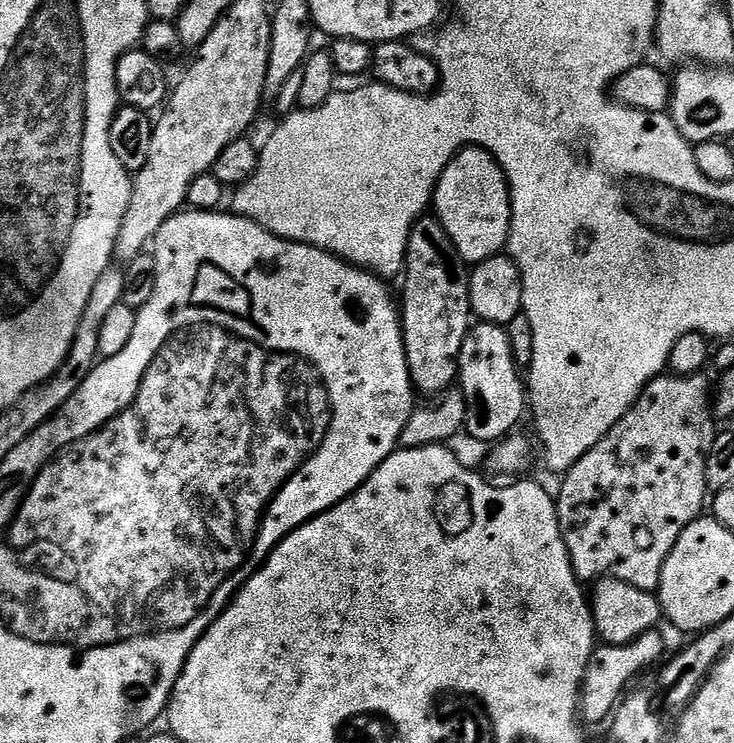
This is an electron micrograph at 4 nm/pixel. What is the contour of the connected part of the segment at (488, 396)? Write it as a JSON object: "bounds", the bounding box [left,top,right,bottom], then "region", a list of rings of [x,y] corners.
{"bounds":[458,322,530,445],"region":[[[476,322],[469,327],[460,351],[458,384],[464,387],[462,395],[468,404],[467,435],[491,445],[517,431],[516,423],[524,412],[526,416],[530,401],[521,365],[517,364],[508,333],[501,325]]]}

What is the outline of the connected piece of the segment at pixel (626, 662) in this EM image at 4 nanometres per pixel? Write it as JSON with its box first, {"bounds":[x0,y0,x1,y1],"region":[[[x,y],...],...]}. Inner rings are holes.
{"bounds":[580,630,664,725],"region":[[[653,630],[642,634],[634,640],[626,644],[605,644],[601,643],[596,649],[592,651],[592,657],[588,663],[588,669],[584,675],[584,686],[580,689],[580,714],[585,725],[591,724],[603,725],[605,721],[611,717],[612,713],[616,711],[616,705],[620,703],[622,697],[629,691],[631,682],[635,676],[640,676],[647,670],[651,664],[659,665],[661,663],[660,655],[664,652],[664,636],[660,630]]]}

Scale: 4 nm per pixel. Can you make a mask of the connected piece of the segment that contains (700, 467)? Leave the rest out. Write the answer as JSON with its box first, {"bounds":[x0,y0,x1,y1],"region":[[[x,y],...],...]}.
{"bounds":[555,374,718,593],"region":[[[661,374],[655,380],[651,380],[644,387],[643,394],[634,402],[630,411],[616,423],[614,430],[610,430],[610,434],[606,434],[606,438],[602,438],[602,442],[598,442],[598,446],[591,448],[569,472],[563,473],[561,480],[564,481],[560,484],[560,496],[558,492],[555,497],[556,513],[560,519],[560,528],[564,531],[564,541],[568,547],[568,553],[572,555],[572,565],[580,581],[595,582],[611,578],[626,582],[643,592],[655,593],[659,589],[662,566],[666,562],[670,550],[678,542],[682,530],[686,530],[686,526],[690,526],[690,522],[701,519],[703,512],[700,511],[703,508],[705,511],[706,501],[710,496],[706,466],[708,465],[708,455],[712,453],[712,447],[718,435],[718,427],[716,428],[718,420],[714,415],[714,392],[711,387],[708,389],[706,377],[707,375],[704,374],[695,376]]]}

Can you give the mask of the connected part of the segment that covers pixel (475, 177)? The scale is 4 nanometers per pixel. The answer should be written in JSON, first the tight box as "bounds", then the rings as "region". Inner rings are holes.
{"bounds":[431,148,512,266],"region":[[[462,148],[442,170],[440,181],[436,183],[436,191],[432,194],[431,207],[436,207],[435,219],[450,234],[450,242],[454,242],[456,253],[464,263],[475,266],[486,262],[486,258],[499,256],[508,247],[508,235],[512,225],[512,191],[508,189],[508,179],[502,166],[484,148]]]}

